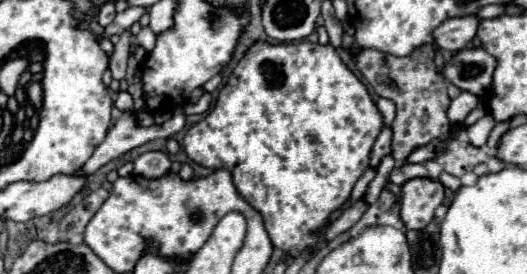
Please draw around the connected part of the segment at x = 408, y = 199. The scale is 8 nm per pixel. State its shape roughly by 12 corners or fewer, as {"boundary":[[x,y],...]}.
{"boundary":[[429,178],[403,184],[401,220],[423,230],[443,202],[443,184]]}

